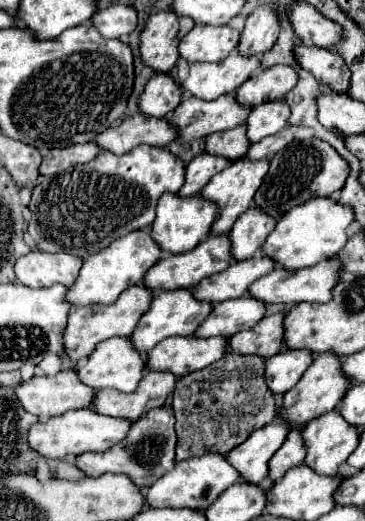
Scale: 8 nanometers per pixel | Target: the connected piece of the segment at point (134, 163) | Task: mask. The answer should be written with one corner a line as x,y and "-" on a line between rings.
140,144
126,154
112,154
102,150
94,160
64,170
56,176
44,176
32,190
30,202
30,220
28,220
28,234
36,240
42,252
58,252
64,250
68,254
76,254
80,258
88,258
104,250
116,238
122,238
128,232
146,228
156,218
156,204
164,192
178,192
184,184
186,166
184,162
174,156
166,148
146,146

